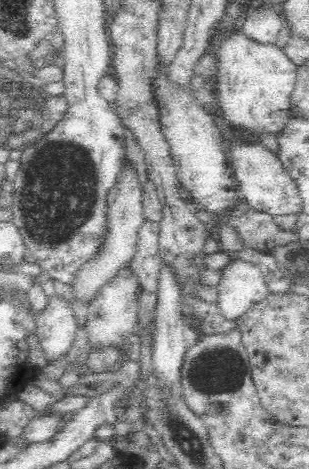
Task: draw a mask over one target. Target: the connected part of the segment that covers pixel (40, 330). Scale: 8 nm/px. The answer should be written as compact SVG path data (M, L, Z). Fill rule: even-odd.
M49 293L48 308L35 317L34 330L48 365L64 362L74 346L78 329L76 316L66 301Z

